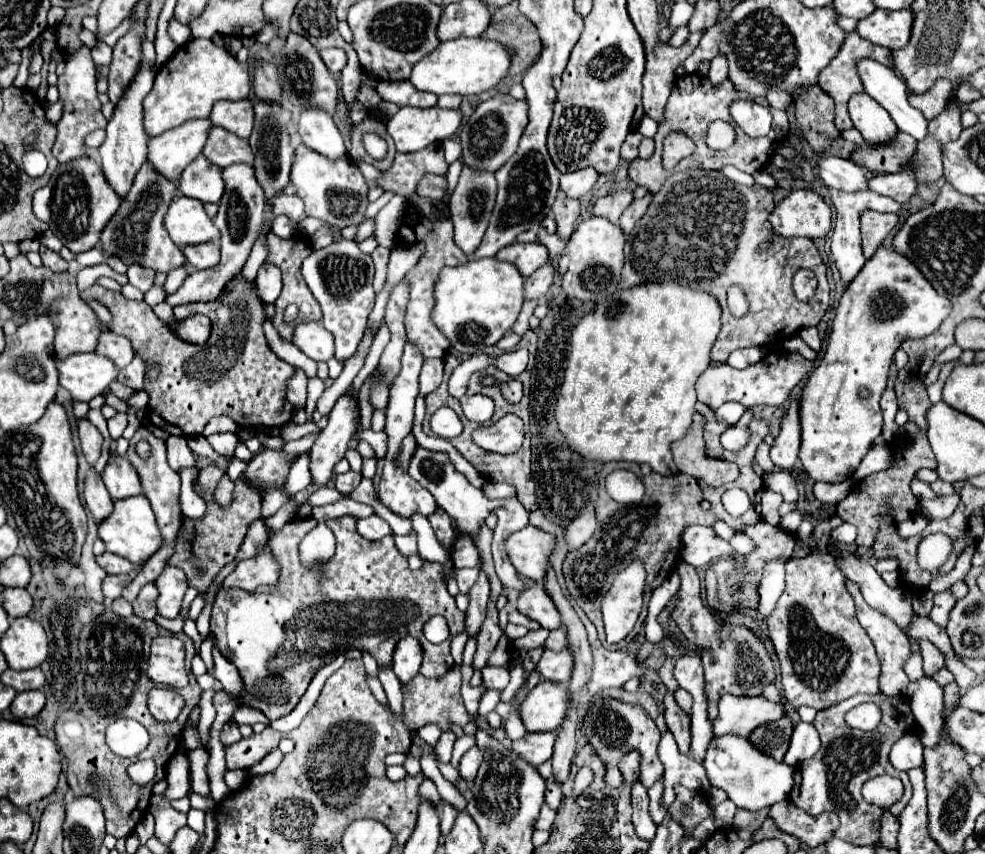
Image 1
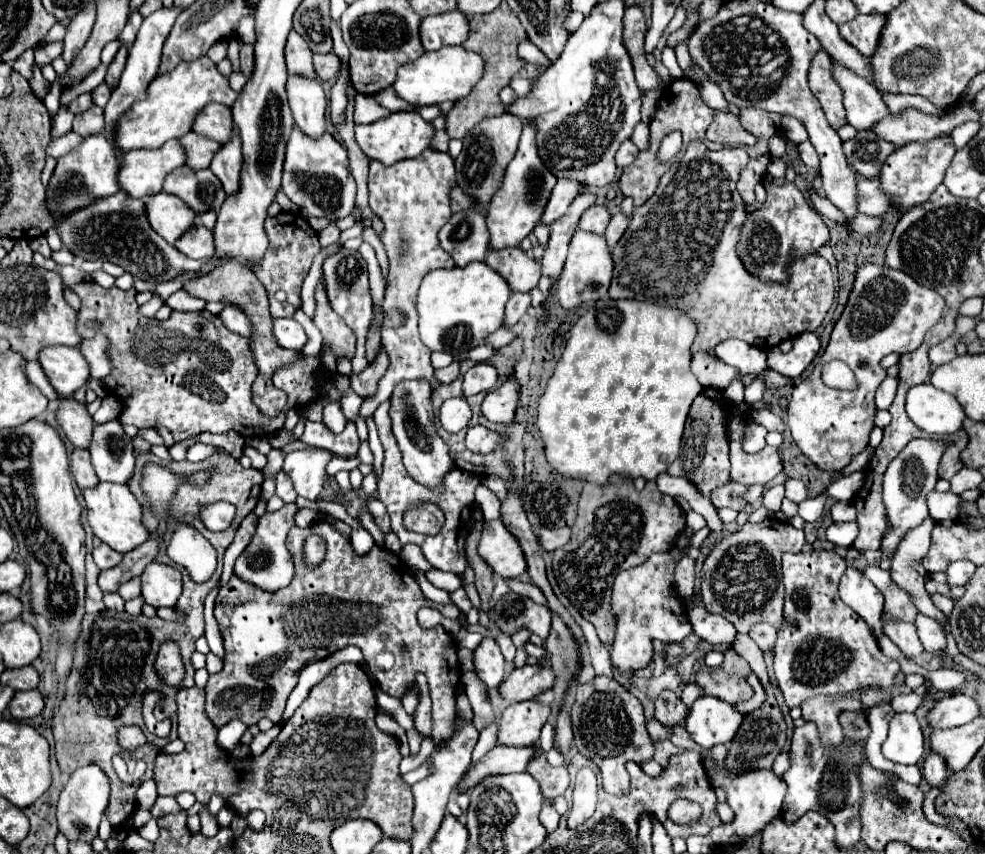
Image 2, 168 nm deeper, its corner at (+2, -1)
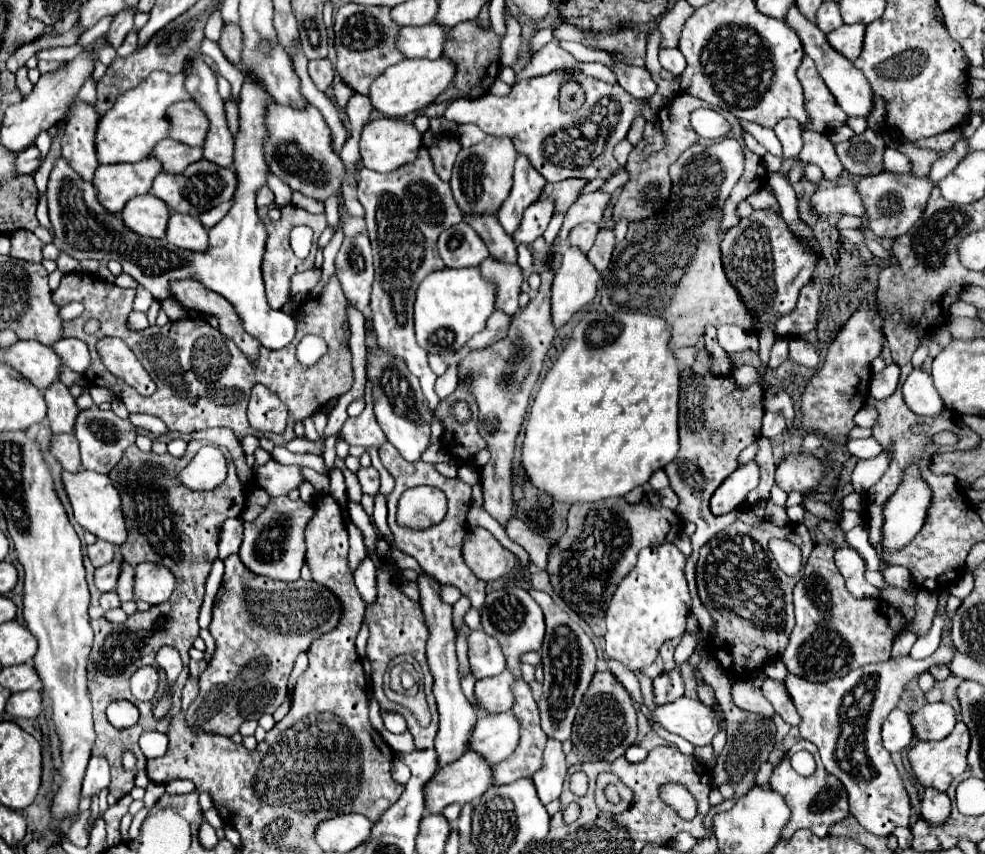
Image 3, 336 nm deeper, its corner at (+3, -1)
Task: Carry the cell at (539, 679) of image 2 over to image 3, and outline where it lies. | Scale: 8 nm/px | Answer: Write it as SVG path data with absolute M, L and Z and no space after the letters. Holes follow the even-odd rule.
M504 669L500 675L490 679L476 681L476 697L486 713L504 713L510 711L514 705L514 693L512 685L516 683L516 677L510 669Z

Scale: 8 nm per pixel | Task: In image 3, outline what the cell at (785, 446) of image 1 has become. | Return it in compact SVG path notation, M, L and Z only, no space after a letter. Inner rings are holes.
M752 459L746 465L740 465L732 475L724 479L724 483L714 491L710 499L710 509L714 515L724 515L736 509L740 503L746 501L746 495L756 489L760 483L760 465Z

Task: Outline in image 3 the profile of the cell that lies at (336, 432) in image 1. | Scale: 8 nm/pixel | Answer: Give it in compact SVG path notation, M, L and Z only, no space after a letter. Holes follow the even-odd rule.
M268 461L256 473L258 485L268 491L272 497L288 495L292 489L298 489L304 483L300 465L282 465L278 461Z

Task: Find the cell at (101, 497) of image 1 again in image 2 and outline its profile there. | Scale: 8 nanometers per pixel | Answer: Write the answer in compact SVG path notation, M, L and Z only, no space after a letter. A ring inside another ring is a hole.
M73 449L71 453L71 473L75 483L79 485L79 489L87 489L87 487L95 487L99 483L91 461L89 461L89 451L87 449Z

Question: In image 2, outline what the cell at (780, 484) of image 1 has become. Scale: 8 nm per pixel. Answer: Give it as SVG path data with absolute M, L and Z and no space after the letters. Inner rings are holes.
M787 479L785 481L785 495L795 501L795 503L801 503L807 499L807 487L803 481L797 481L797 479Z

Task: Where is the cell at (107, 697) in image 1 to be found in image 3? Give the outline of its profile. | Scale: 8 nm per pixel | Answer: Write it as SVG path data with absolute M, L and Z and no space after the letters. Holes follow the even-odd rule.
M190 441L188 455L182 459L176 459L170 453L166 453L166 455L156 455L152 451L144 453L136 445L132 445L126 449L120 465L116 465L116 469L112 469L112 475L108 475L112 479L114 487L120 491L122 505L124 505L124 517L126 517L126 525L128 525L128 541L120 547L124 561L128 561L130 565L144 563L144 561L162 563L164 567L168 567L174 573L174 577L178 581L178 587L172 593L172 597L160 605L154 605L146 613L136 611L124 623L112 623L104 617L90 621L90 625L94 629L94 645L92 645L92 651L88 657L88 691L90 691L90 699L92 699L92 707L94 707L94 729L96 729L96 743L92 747L92 755L102 755L110 763L110 767L112 767L110 793L116 799L122 799L124 795L128 795L132 791L136 773L146 767L146 757L138 747L138 737L144 731L166 733L168 725L172 721L172 715L176 715L180 711L180 693L188 679L188 659L190 659L188 649L192 647L192 641L200 633L198 613L200 613L200 605L202 605L202 597L204 597L206 579L210 575L214 559L218 559L220 525L224 519L234 515L234 511L232 511L234 505L236 505L236 517L240 517L246 507L246 499L248 499L246 483L240 481L232 461L228 461L228 479L212 491L190 491L190 489L184 489L182 485L176 485L176 481L172 481L172 477L192 461L192 457L198 453L200 447L202 447L202 441ZM142 461L152 461L152 463L164 465L168 469L168 473L172 473L172 477L166 477L164 481L148 477L148 473L142 471ZM164 645L170 645L180 653L180 657L184 659L184 671L180 673L180 677L174 685L174 705L172 705L168 717L164 717L162 721L156 721L152 717L152 705L160 699L160 693L164 687L158 687L158 693L152 701L138 701L130 691L130 677L140 667L146 667L146 665L156 667L154 657L156 657L158 649ZM118 699L126 699L140 709L140 719L134 727L114 729L110 725L110 721L106 719L106 707ZM126 749L134 751L134 755L138 757L138 765L134 771L122 769L120 755Z

